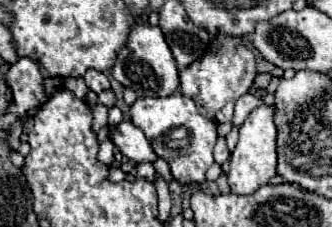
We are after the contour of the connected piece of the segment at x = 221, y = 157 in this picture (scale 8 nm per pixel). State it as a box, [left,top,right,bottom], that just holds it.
[213,137,229,165]

